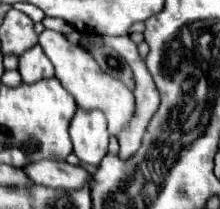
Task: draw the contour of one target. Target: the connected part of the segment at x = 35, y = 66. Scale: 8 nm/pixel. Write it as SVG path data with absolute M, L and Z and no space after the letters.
M40 44L32 46L20 56L18 72L24 82L38 82L44 78L54 78L52 62L48 62L48 56L44 54L44 50L40 50Z

